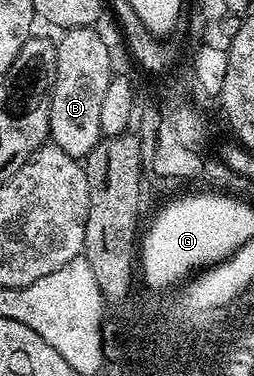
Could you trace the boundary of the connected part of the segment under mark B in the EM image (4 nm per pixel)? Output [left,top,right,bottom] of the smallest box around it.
[49,26,114,160]

